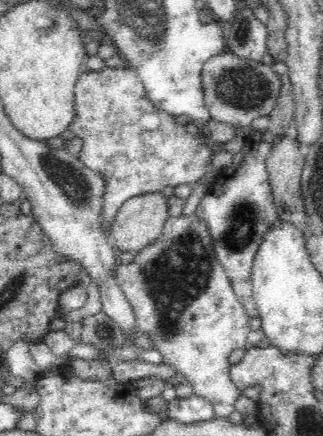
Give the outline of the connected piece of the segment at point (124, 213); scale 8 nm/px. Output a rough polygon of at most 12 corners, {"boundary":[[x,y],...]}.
{"boundary":[[160,192],[118,208],[109,236],[118,253],[136,254],[162,235],[170,217]]}

